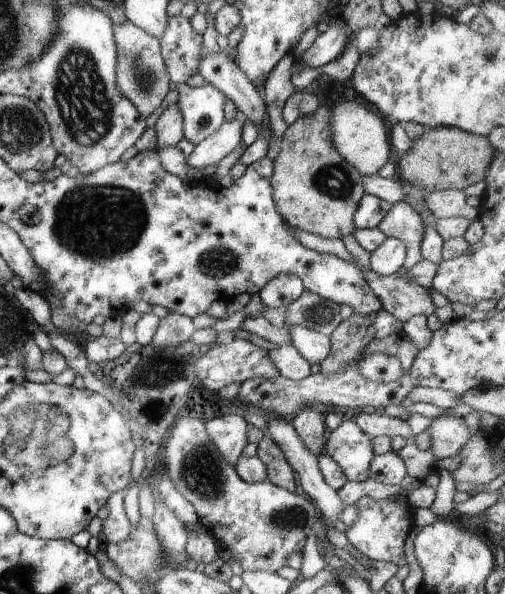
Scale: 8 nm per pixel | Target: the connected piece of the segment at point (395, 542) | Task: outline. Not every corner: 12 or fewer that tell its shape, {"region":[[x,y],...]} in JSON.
{"region":[[366,495],[345,533],[370,560],[407,563],[414,508]]}

